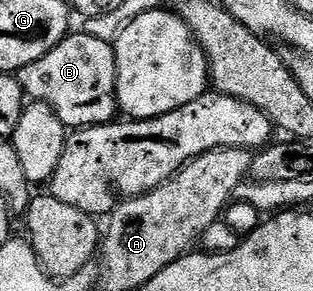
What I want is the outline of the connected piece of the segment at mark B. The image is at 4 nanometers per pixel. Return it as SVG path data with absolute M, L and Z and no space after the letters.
M85 32L67 34L64 40L60 40L60 44L56 44L56 48L52 48L52 52L40 56L40 60L17 71L16 77L27 99L48 104L48 108L52 108L52 112L56 112L56 116L60 116L60 120L68 128L104 126L107 122L115 121L119 113L118 69L113 45Z

